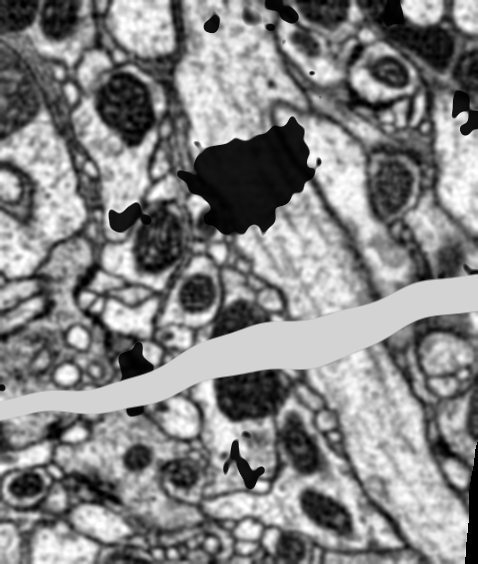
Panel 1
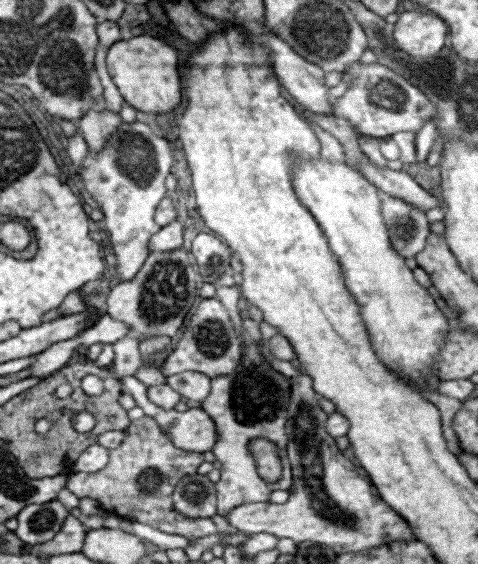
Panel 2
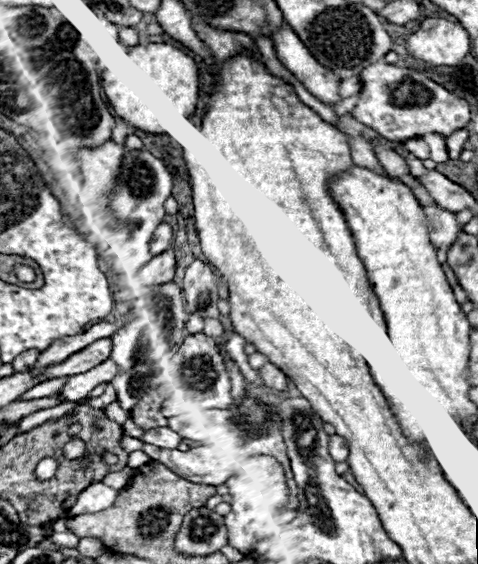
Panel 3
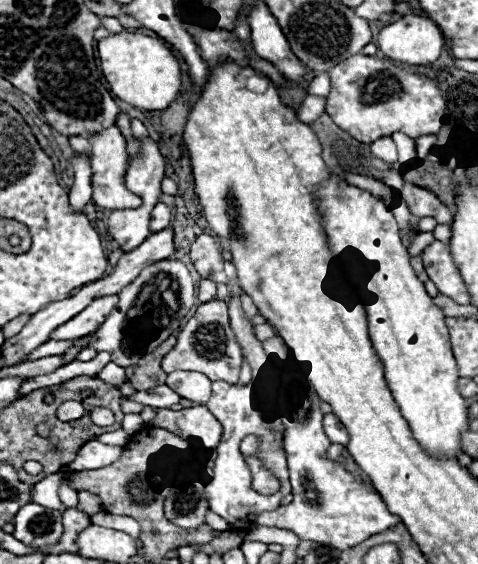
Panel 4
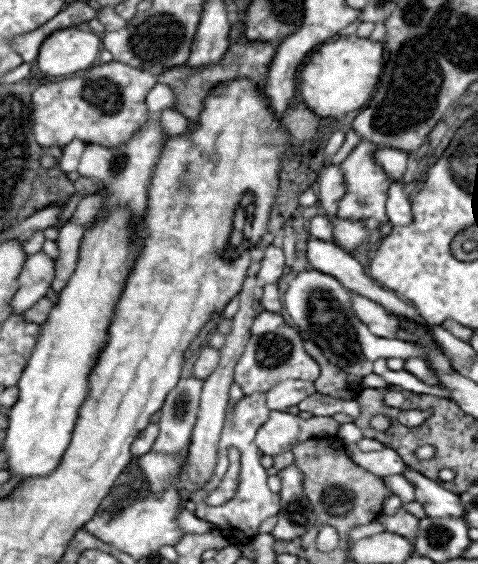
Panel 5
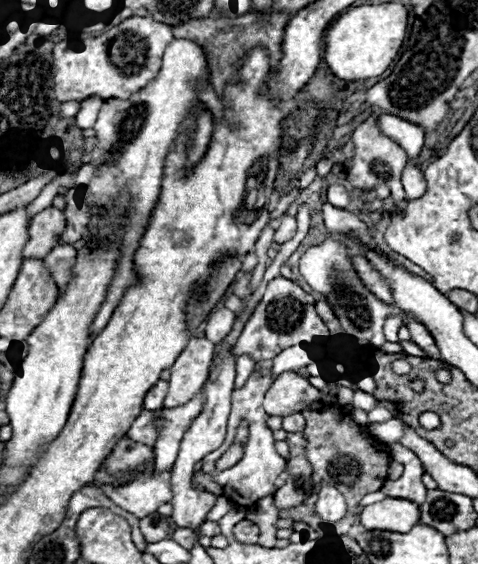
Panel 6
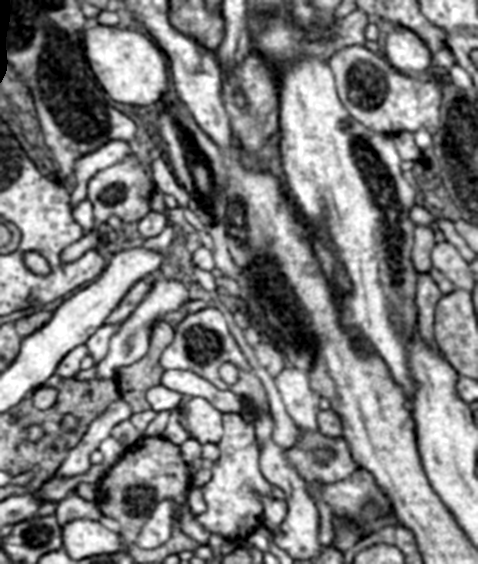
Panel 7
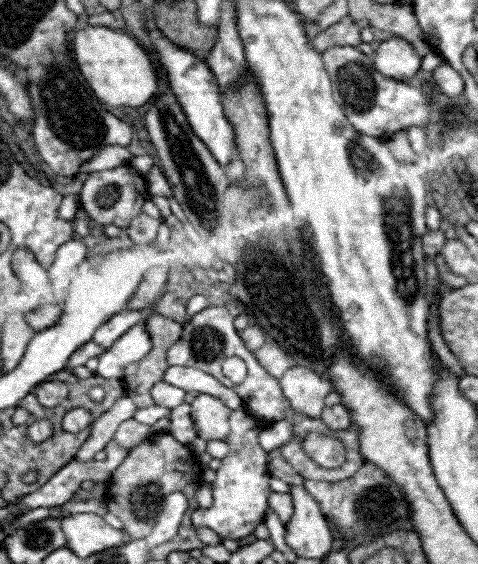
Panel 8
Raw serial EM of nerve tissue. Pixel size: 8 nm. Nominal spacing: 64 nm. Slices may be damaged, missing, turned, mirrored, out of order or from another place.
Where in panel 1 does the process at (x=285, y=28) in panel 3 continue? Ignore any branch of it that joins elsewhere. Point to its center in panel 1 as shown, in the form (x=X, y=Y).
(x=310, y=53)

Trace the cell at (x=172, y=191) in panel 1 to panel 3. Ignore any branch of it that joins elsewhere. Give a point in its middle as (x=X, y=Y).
(x=161, y=269)

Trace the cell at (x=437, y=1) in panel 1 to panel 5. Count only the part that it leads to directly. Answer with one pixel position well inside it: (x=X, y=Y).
(x=65, y=52)

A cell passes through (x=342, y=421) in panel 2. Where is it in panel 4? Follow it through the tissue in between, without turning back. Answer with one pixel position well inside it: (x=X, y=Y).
(x=333, y=428)

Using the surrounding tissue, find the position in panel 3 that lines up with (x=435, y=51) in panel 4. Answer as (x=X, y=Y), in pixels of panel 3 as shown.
(x=459, y=56)

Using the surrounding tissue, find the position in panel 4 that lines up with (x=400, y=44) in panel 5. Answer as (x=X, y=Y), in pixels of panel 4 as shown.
(x=77, y=37)

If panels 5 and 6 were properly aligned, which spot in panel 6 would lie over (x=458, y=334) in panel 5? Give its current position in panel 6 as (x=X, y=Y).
(x=469, y=304)

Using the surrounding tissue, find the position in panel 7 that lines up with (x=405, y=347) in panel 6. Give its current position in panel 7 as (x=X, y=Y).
(x=83, y=372)

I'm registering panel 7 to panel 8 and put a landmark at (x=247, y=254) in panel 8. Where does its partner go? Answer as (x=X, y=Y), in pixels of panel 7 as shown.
(x=242, y=259)

